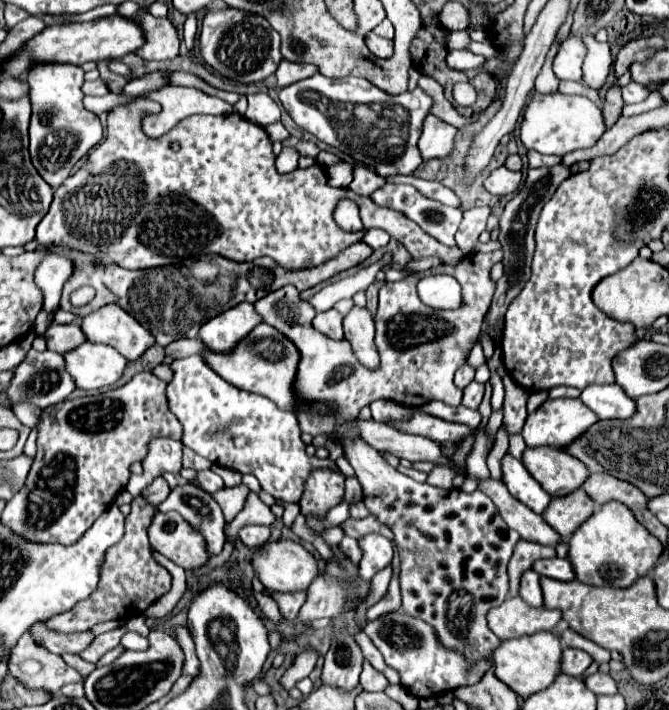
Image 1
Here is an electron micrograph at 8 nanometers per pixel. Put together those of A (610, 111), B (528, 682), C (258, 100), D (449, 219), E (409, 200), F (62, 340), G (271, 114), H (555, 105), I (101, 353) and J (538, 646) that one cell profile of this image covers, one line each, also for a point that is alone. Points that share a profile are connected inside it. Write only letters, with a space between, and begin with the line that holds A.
A
B J
C G
D E
F
H
I

